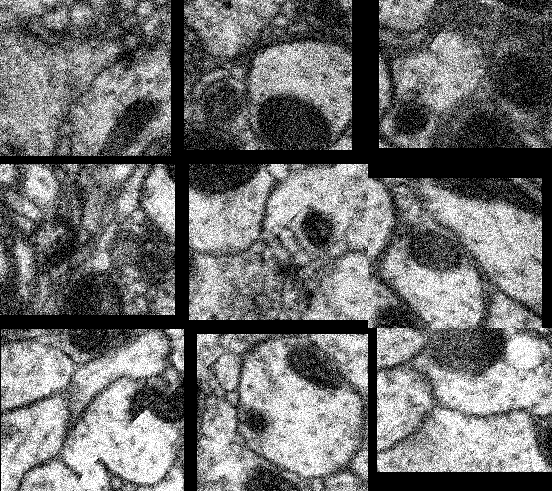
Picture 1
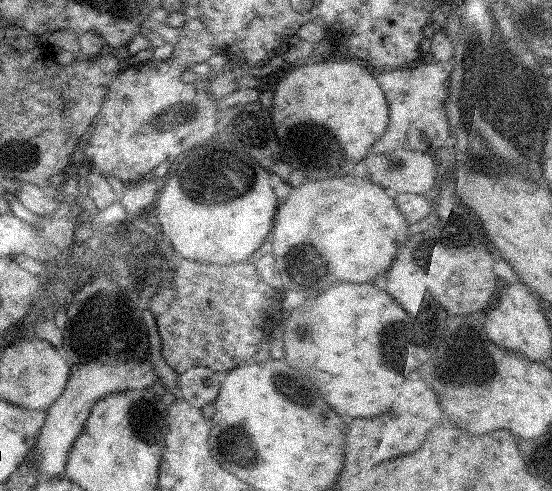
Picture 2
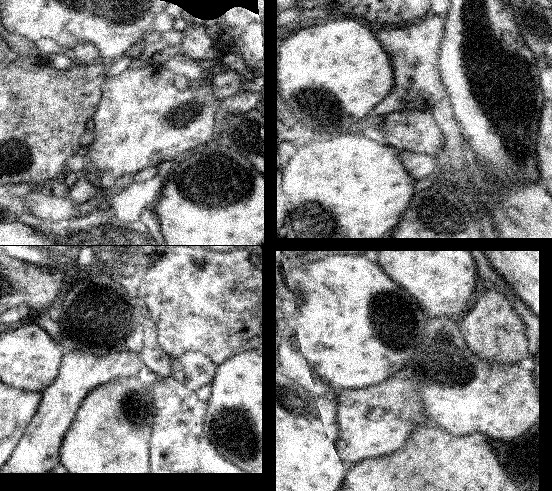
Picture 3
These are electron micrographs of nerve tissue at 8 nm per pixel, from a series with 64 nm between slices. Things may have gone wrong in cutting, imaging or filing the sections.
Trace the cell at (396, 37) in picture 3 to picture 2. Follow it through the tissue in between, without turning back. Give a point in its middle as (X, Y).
(419, 122)

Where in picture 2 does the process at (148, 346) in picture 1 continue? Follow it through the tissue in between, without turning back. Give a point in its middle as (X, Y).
(88, 383)

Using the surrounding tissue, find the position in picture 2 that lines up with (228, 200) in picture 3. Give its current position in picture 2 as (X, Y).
(231, 197)

